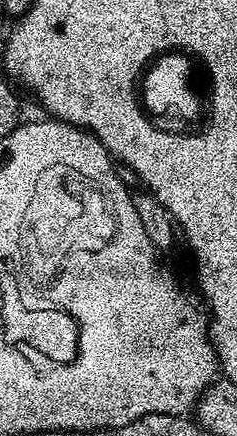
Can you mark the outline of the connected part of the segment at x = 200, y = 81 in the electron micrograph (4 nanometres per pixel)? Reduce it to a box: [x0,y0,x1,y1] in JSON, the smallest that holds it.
[133,47,217,139]

